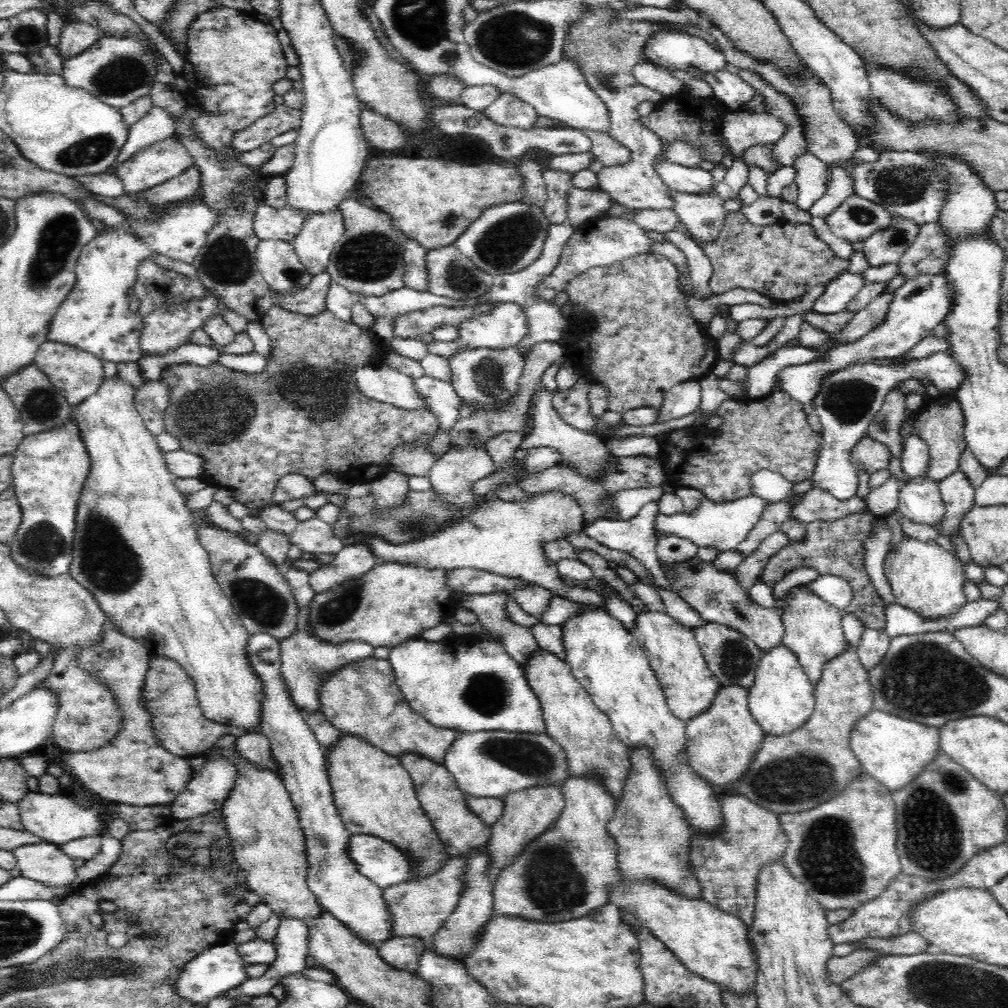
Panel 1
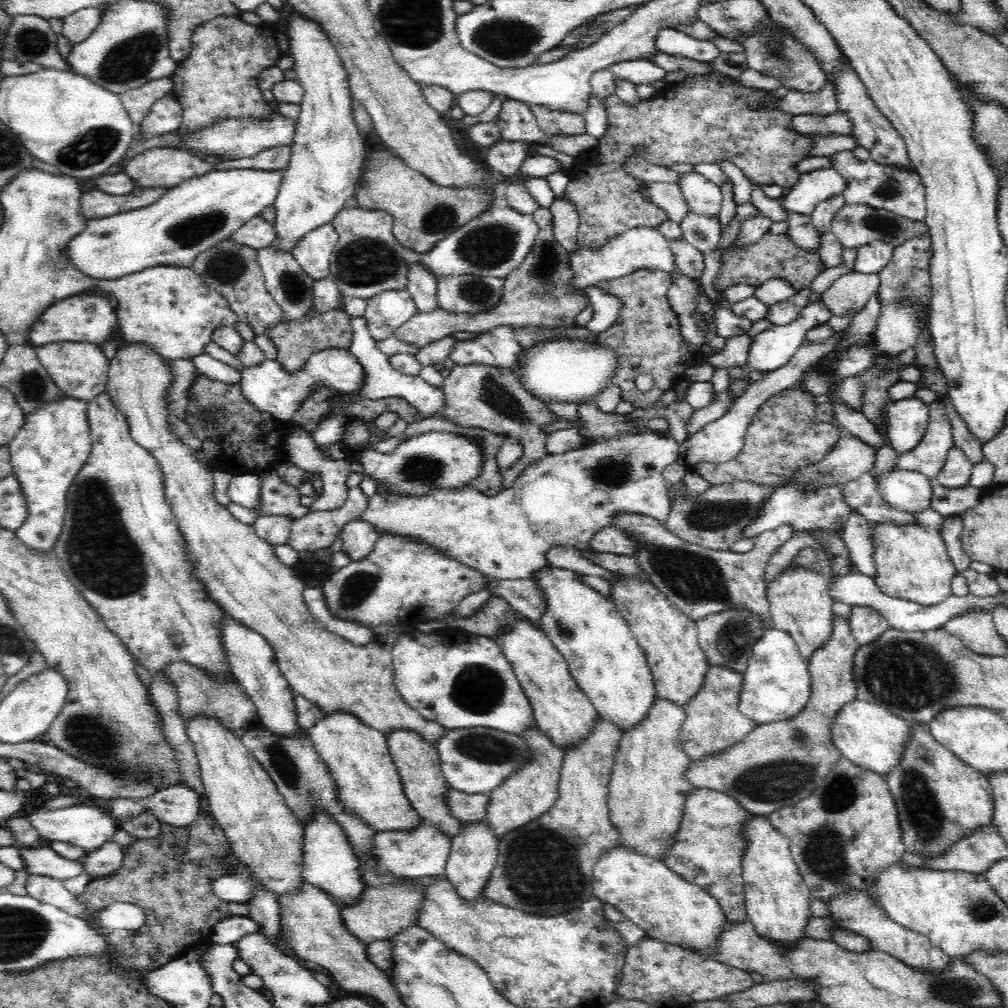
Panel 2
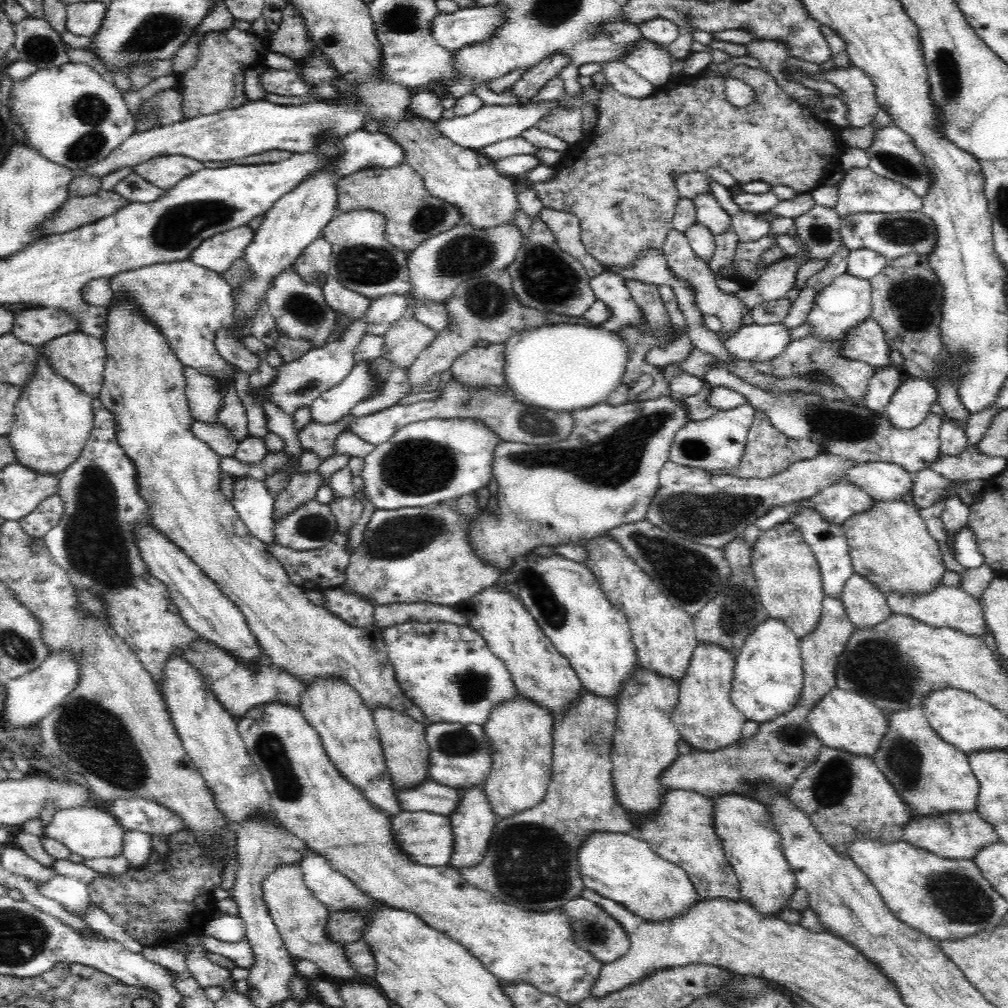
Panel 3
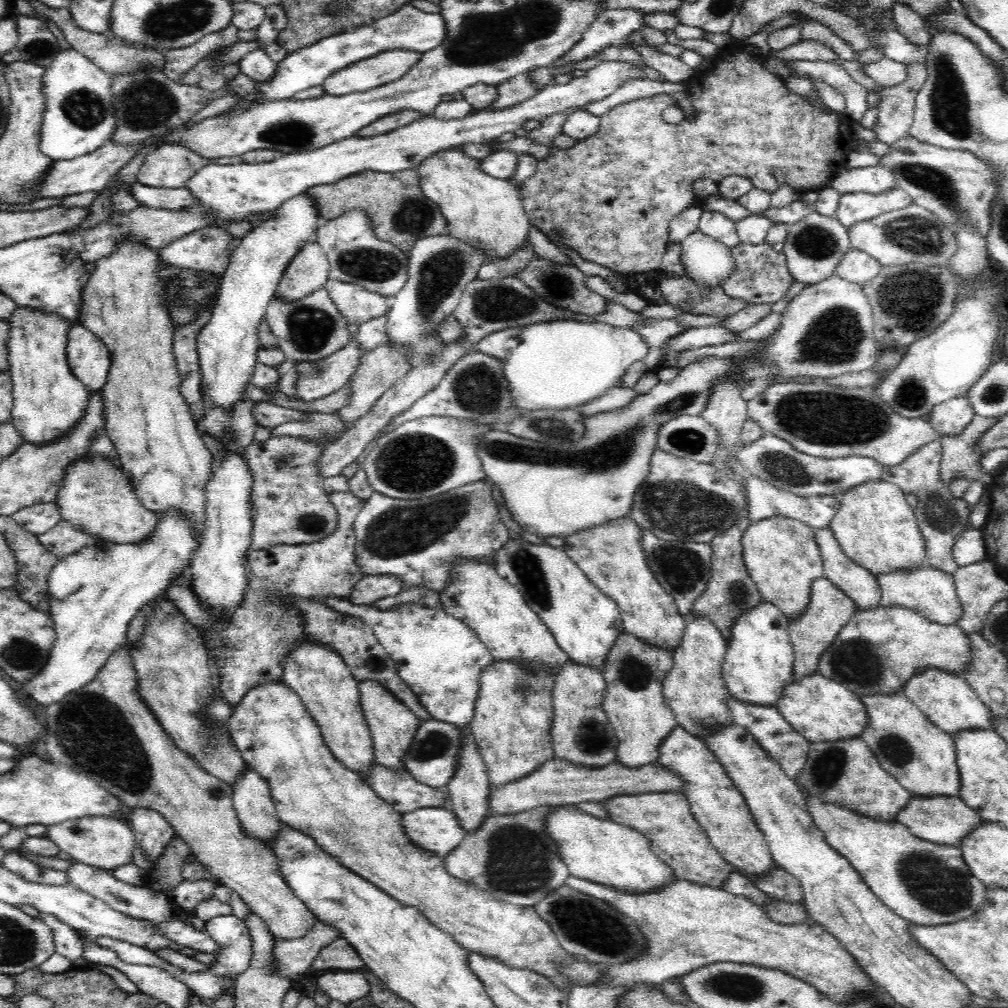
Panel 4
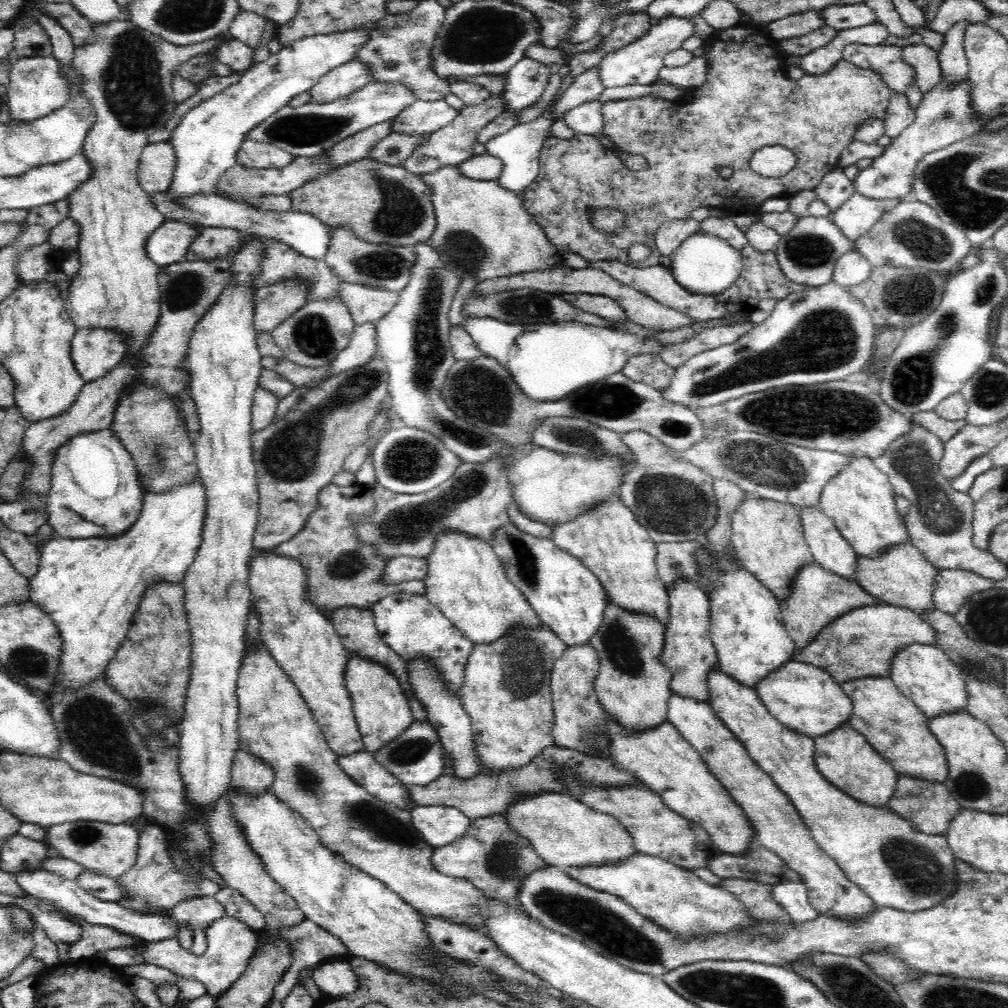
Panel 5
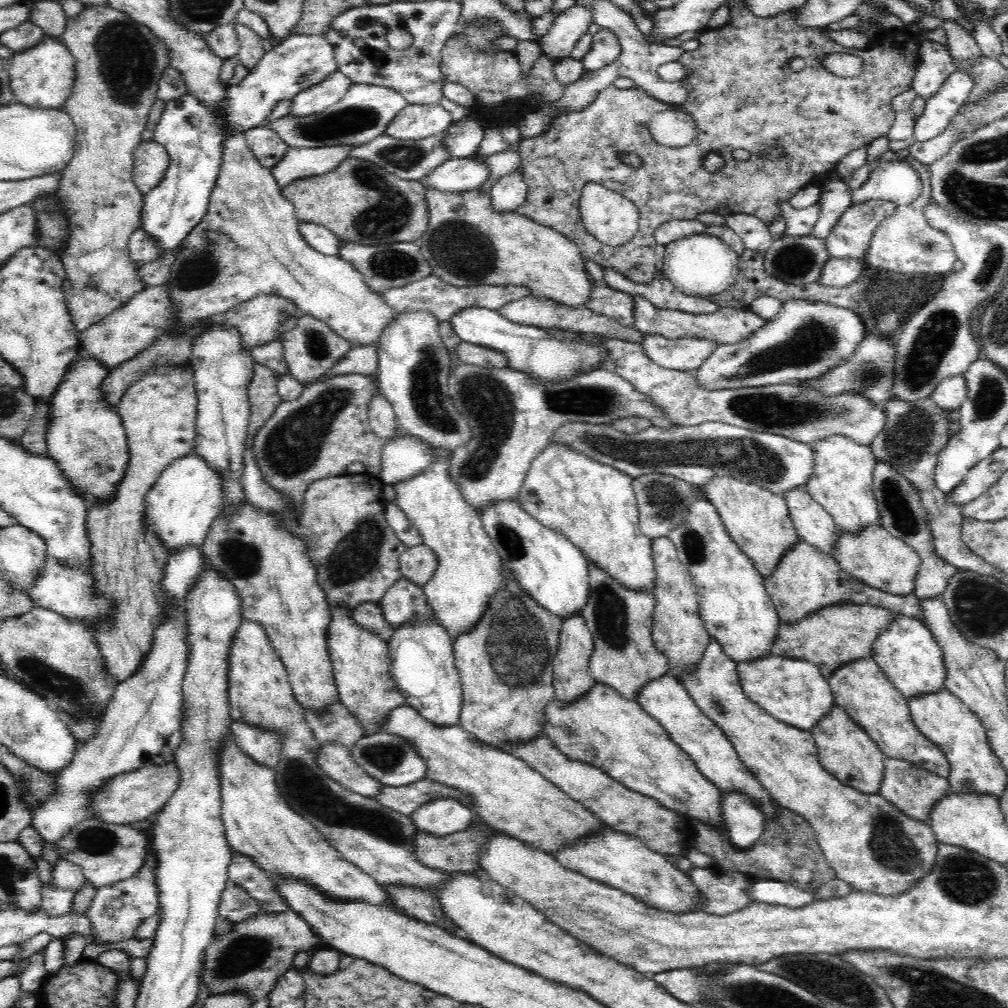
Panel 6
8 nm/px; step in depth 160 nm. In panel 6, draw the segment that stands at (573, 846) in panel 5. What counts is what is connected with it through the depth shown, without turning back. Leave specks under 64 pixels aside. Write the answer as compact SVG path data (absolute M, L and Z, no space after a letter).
M404 702L384 716L384 720L378 724L378 730L412 743L412 748L426 762L422 780L464 793L470 797L474 812L488 827L523 840L528 846L535 846L552 855L560 846L602 828L603 822L594 813L543 778L525 760L491 743L482 742L460 724L438 726Z

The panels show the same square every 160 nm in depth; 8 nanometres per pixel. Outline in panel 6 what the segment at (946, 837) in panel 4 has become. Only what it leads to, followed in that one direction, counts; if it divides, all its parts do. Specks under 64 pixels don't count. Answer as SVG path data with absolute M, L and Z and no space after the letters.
M884 756L884 773L881 779L879 793L895 804L900 810L904 811L912 818L919 818L928 823L930 808L950 791L949 780L938 777L933 772L916 766L913 762L908 762L903 758Z

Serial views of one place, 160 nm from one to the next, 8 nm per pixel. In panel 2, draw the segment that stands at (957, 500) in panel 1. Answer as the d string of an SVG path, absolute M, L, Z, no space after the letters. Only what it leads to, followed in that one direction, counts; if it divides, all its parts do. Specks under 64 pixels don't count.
M952 446L946 454L946 462L942 466L942 470L931 482L937 482L942 486L954 488L954 486L966 486L969 484L973 464L968 460L963 450L959 446Z

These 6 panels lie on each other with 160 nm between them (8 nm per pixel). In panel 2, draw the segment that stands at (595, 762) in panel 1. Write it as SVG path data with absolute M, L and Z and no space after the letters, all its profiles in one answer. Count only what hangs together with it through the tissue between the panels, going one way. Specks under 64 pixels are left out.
M518 613L514 622L500 626L494 641L499 643L504 657L530 701L537 727L560 748L576 744L588 736L599 712L571 675L565 656L558 651L540 626Z

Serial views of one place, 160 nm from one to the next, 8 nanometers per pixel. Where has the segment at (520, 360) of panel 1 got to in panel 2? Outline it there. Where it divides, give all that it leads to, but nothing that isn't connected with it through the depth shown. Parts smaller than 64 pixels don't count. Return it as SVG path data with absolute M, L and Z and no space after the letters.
M455 364L450 371L446 372L442 391L444 391L444 406L440 408L440 412L434 412L434 416L430 417L450 421L456 426L480 427L504 438L520 440L520 443L522 443L524 447L523 457L501 474L502 490L500 492L508 489L508 487L512 487L514 480L518 478L518 474L524 470L524 466L528 462L534 462L536 458L542 458L547 453L547 438L552 433L547 432L547 426L551 425L556 419L559 419L559 417L548 408L546 403L536 399L536 397L532 396L520 385L520 381L516 379L516 374L511 368Z

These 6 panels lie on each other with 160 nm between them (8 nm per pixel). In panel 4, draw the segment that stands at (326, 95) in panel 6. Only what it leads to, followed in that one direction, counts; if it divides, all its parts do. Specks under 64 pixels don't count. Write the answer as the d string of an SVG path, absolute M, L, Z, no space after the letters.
M390 50L356 62L328 76L322 84L324 95L345 96L393 82L411 70L420 56L412 50Z

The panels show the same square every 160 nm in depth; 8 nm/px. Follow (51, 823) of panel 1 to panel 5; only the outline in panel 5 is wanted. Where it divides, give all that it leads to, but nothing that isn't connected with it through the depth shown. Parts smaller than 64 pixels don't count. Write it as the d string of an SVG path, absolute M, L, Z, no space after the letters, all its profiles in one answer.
M76 821L55 824L45 829L46 842L58 850L59 856L78 862L86 871L118 879L136 864L140 833L132 825Z

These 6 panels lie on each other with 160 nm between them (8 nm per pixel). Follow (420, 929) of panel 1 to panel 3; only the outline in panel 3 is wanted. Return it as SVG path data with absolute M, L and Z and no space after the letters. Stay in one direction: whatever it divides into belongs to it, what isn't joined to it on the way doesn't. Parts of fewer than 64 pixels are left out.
M356 911L335 912L324 926L324 939L341 945L356 942L360 940L364 926L364 919Z

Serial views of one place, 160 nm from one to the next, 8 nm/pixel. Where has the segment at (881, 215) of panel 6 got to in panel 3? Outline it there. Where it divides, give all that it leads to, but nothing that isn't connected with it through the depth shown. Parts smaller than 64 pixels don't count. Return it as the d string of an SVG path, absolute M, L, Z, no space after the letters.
M853 166L844 171L844 178L839 182L836 213L840 218L856 213L897 213L921 210L923 202L908 187L900 182L878 176L865 166Z

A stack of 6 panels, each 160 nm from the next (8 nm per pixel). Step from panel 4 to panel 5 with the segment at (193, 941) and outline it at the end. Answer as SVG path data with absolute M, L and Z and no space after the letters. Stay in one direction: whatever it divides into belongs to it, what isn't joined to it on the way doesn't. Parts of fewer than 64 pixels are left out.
M38 869L34 872L23 872L17 874L17 882L26 894L34 899L48 901L52 907L70 913L78 918L84 919L88 923L100 926L113 927L116 931L128 932L133 936L140 937L143 940L162 940L162 938L172 938L177 936L176 927L170 919L162 916L154 916L142 913L136 913L132 910L116 904L116 901L103 901L91 894L88 894L77 881L66 879L60 875L50 873L44 869Z

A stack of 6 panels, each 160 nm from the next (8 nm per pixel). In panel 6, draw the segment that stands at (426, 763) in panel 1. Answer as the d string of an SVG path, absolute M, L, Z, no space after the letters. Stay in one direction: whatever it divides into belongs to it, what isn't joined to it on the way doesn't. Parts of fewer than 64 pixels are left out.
M341 602L329 604L327 650L332 659L332 676L341 701L363 722L365 734L379 732L378 724L388 712L404 704L404 695L396 688L390 674L389 644L353 618L354 608Z

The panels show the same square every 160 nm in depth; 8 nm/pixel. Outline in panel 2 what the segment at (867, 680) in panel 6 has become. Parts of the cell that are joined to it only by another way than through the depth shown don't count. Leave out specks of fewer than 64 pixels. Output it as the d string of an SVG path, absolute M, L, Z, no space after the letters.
M910 720L908 727L910 734L904 742L904 752L900 754L896 766L892 766L892 770L888 770L884 777L895 798L906 850L919 854L942 854L968 830L992 824L992 787L986 775L960 760L947 746L933 737L929 723Z

